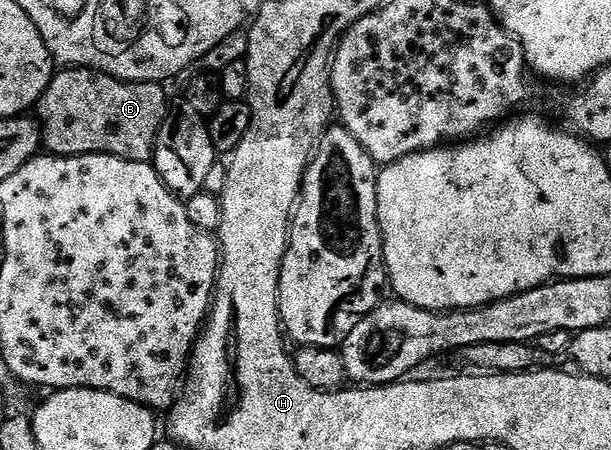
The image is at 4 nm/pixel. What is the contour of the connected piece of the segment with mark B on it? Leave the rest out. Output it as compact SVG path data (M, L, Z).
M62 68L54 72L35 106L44 148L55 157L106 153L128 161L152 162L157 132L167 112L165 88L155 81L120 81L100 69Z

